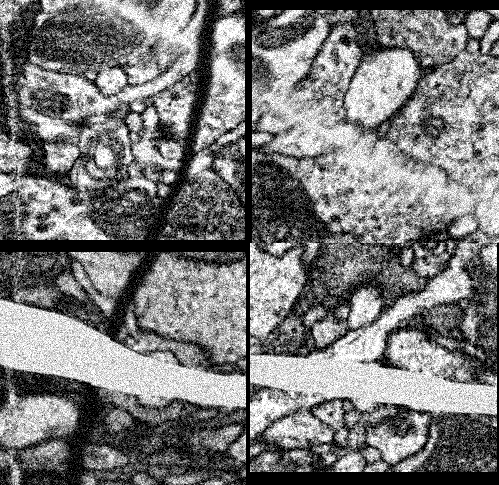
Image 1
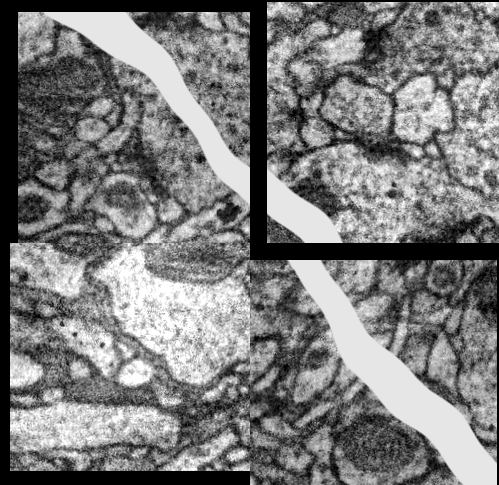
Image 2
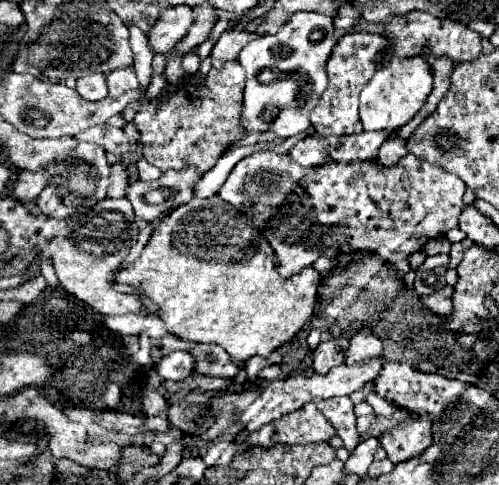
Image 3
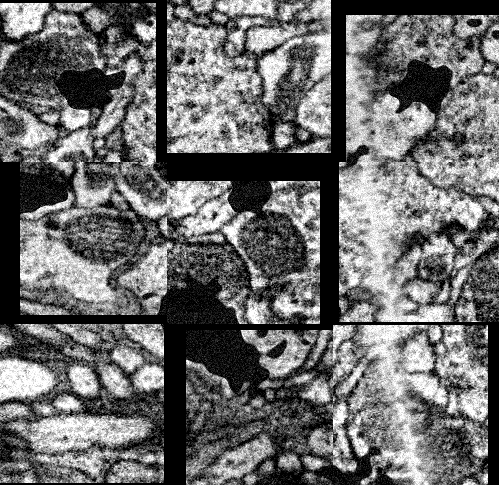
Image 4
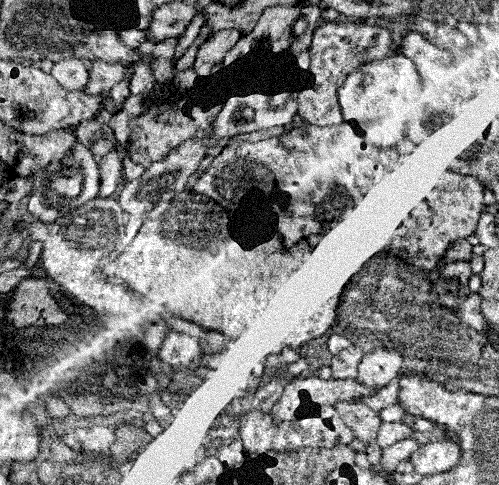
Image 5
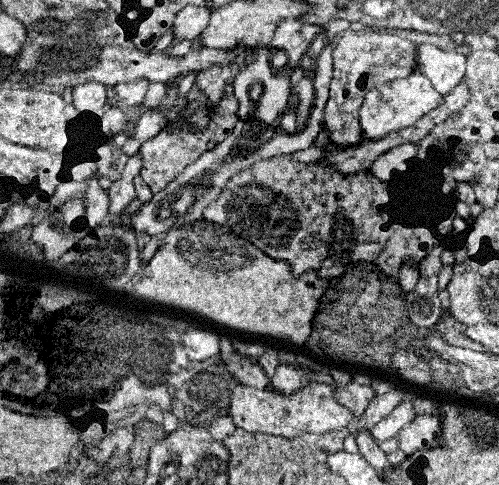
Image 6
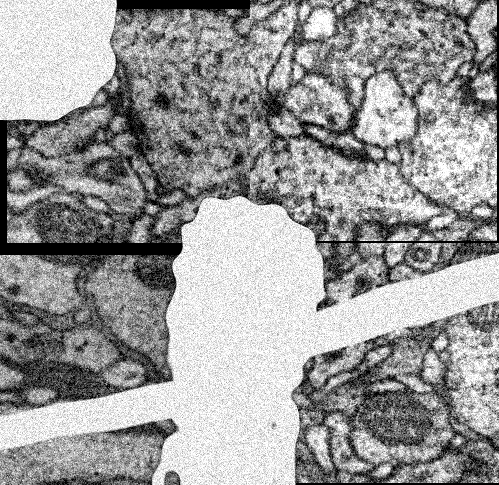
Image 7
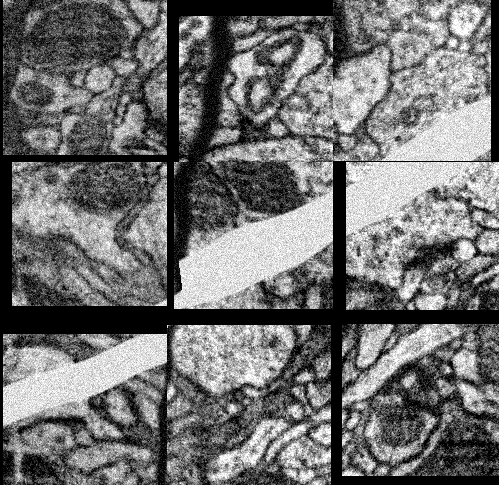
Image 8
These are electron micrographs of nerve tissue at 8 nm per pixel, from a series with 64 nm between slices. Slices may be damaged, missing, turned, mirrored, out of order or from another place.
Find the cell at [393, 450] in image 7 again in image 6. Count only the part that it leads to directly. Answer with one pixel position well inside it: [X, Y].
[422, 433]

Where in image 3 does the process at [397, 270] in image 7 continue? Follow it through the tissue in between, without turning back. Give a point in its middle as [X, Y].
[440, 303]

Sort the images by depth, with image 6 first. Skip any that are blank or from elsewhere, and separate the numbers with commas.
6, 5, 3, 1, 8, 4, 2, 7

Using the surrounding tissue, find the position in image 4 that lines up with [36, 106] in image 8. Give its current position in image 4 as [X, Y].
[17, 142]

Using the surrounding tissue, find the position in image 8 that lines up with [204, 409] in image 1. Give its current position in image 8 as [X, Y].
[210, 408]

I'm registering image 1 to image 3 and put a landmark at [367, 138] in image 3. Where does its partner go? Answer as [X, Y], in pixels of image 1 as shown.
[347, 125]

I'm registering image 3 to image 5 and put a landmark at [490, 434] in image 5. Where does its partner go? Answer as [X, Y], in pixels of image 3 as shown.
[463, 420]

